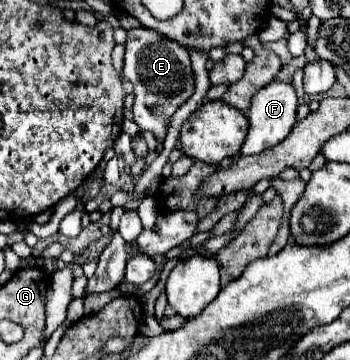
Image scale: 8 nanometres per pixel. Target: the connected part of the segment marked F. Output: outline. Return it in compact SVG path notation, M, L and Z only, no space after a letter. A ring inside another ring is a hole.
M274 80L266 88L258 90L258 94L252 98L252 104L248 110L250 128L248 128L248 136L242 144L240 154L252 156L252 154L258 154L262 150L268 150L268 148L280 144L290 134L290 128L294 128L294 124L296 124L296 108L298 108L298 98L296 98L296 92L290 82Z

